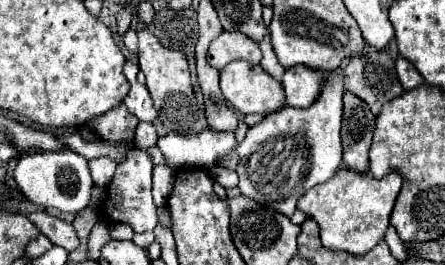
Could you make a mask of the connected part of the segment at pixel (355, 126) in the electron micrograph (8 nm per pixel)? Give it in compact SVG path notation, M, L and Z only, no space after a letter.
M345 93L343 101L343 165L357 173L365 173L369 169L369 147L375 131L375 115L359 97L353 97L353 93Z

